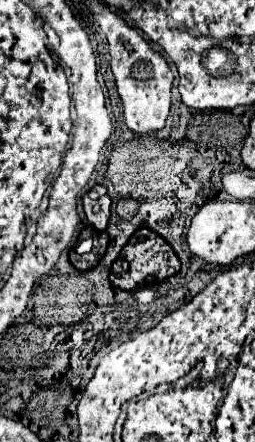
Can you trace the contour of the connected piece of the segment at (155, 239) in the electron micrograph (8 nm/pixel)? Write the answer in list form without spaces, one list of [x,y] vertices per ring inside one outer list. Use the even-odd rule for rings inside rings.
[[[144,227],[134,233],[134,237],[120,251],[118,259],[112,263],[110,283],[112,287],[118,287],[118,289],[140,289],[148,285],[152,279],[164,281],[168,279],[168,275],[176,275],[178,271],[180,271],[180,261],[172,251],[172,247],[158,233]]]

